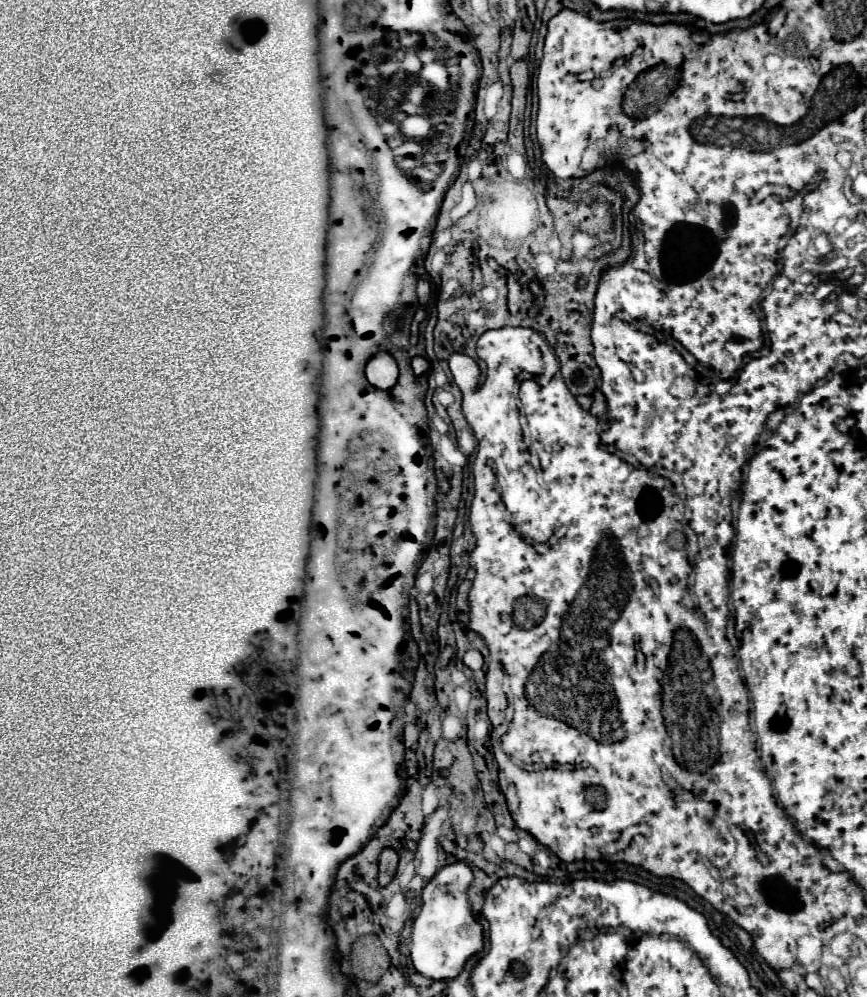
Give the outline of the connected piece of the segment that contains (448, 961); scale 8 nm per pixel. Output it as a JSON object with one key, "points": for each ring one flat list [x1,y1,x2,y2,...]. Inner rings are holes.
{"points":[[457,861,440,869,421,892,423,904,413,922,411,960,417,972,431,980,457,978,467,960,483,950,483,926,471,912,467,896,471,882,466,882,466,878,473,878,471,868]]}

